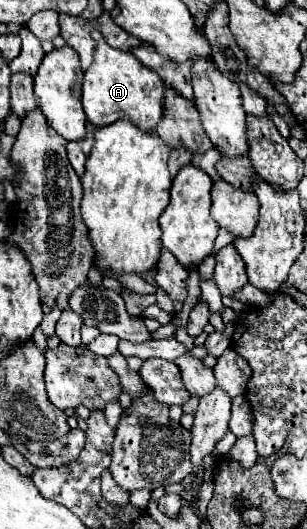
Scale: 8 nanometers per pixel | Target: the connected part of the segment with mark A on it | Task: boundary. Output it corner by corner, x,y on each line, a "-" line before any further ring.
93,30
91,38
95,40
95,54
91,66
83,72
83,108
89,122
99,128
127,116
141,130
153,130
163,116
163,80
131,52
111,48
99,30

